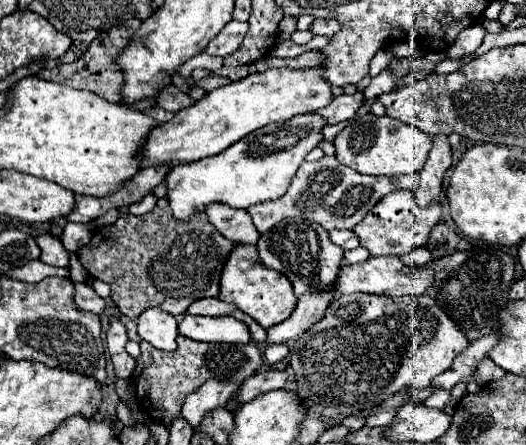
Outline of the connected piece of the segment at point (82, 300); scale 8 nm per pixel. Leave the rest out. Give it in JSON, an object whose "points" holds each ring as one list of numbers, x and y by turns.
{"points":[[74,283,74,289,76,289,74,301,80,309,96,313,96,315,100,315,104,311,104,299,98,297,98,293,88,283]]}

